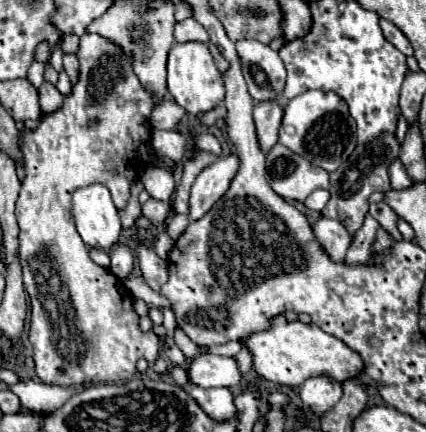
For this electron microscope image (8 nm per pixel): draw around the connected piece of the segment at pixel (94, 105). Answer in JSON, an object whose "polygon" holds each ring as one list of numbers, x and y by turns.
{"polygon":[[82,35,80,39,80,49,78,49,78,59,80,59,80,79,78,83,74,83,72,87,72,95,64,99,64,107,56,113,48,113,42,115,42,123,38,125,38,129,34,131,24,131,22,135,22,151,24,151,24,165,26,165,26,179,22,181,22,191,20,197,16,201,16,219,20,225,20,267,22,267,22,277,24,277,24,291,30,295,30,303,32,303,32,317,30,317,30,333,28,339,34,347,34,363,36,363,36,375,46,383,46,385,82,385,82,383,118,383,118,381,130,381,136,373,136,361,138,359,146,359,148,363,154,363,160,355,160,339,156,333,152,335,140,335,140,329,136,327,138,323,138,315,132,309,132,297,130,291,124,287,124,283,100,265,96,265,90,257,88,257,88,247,84,245,82,237,76,231,76,225,72,221,72,193,78,187,86,187,92,183,104,183,110,193,112,199,116,203,118,211,124,211,128,201,130,201,130,181,136,179,138,175,144,173,144,169,148,167,146,163,150,163,150,135,148,135,148,127,144,125,144,119,152,113,152,107,156,105,156,101,140,87,134,71,132,71,132,61,128,59,128,55,124,55,124,51,120,51,120,47,116,47,114,43,108,43,106,39,100,39,100,35]]}

